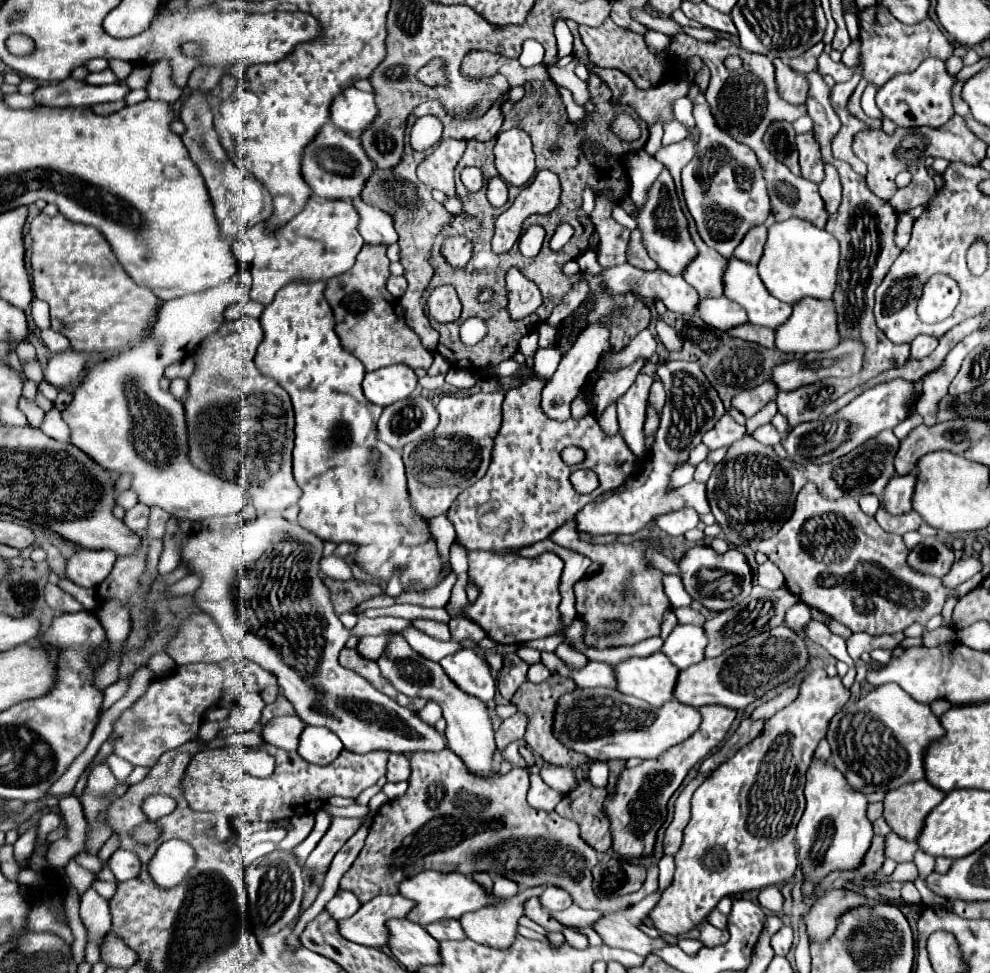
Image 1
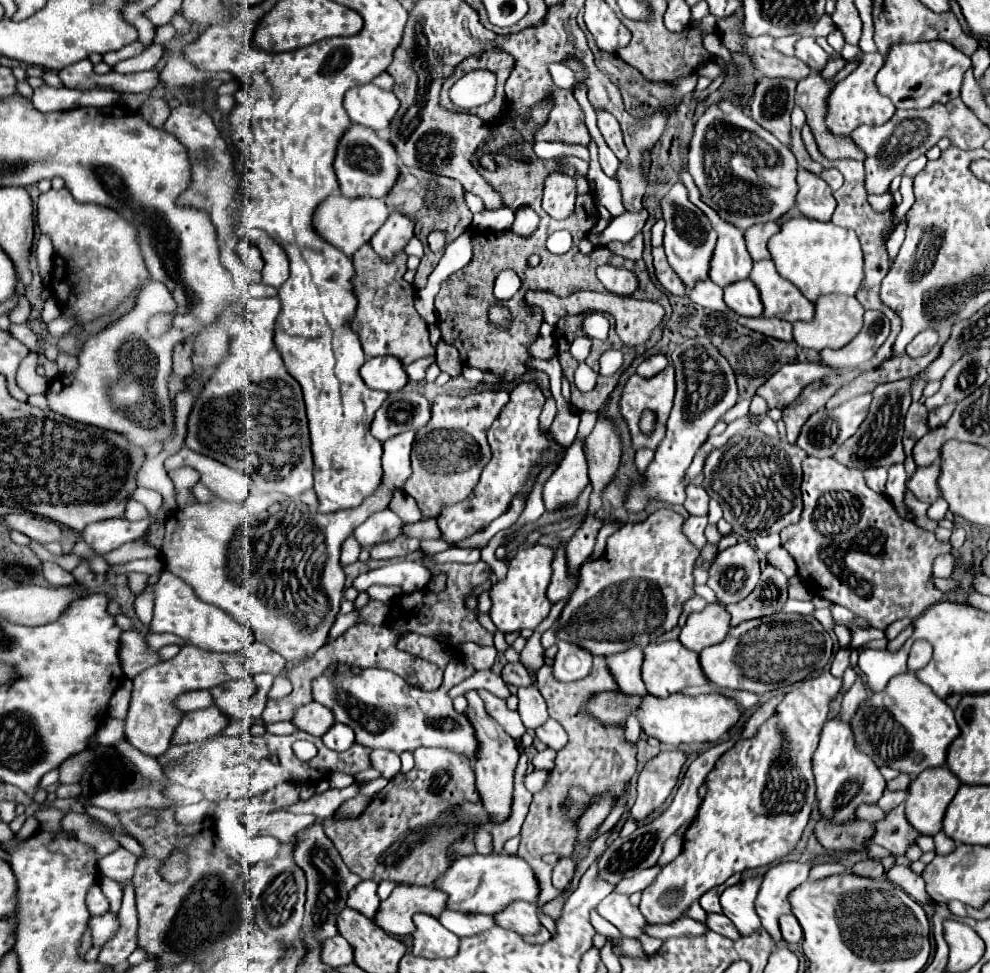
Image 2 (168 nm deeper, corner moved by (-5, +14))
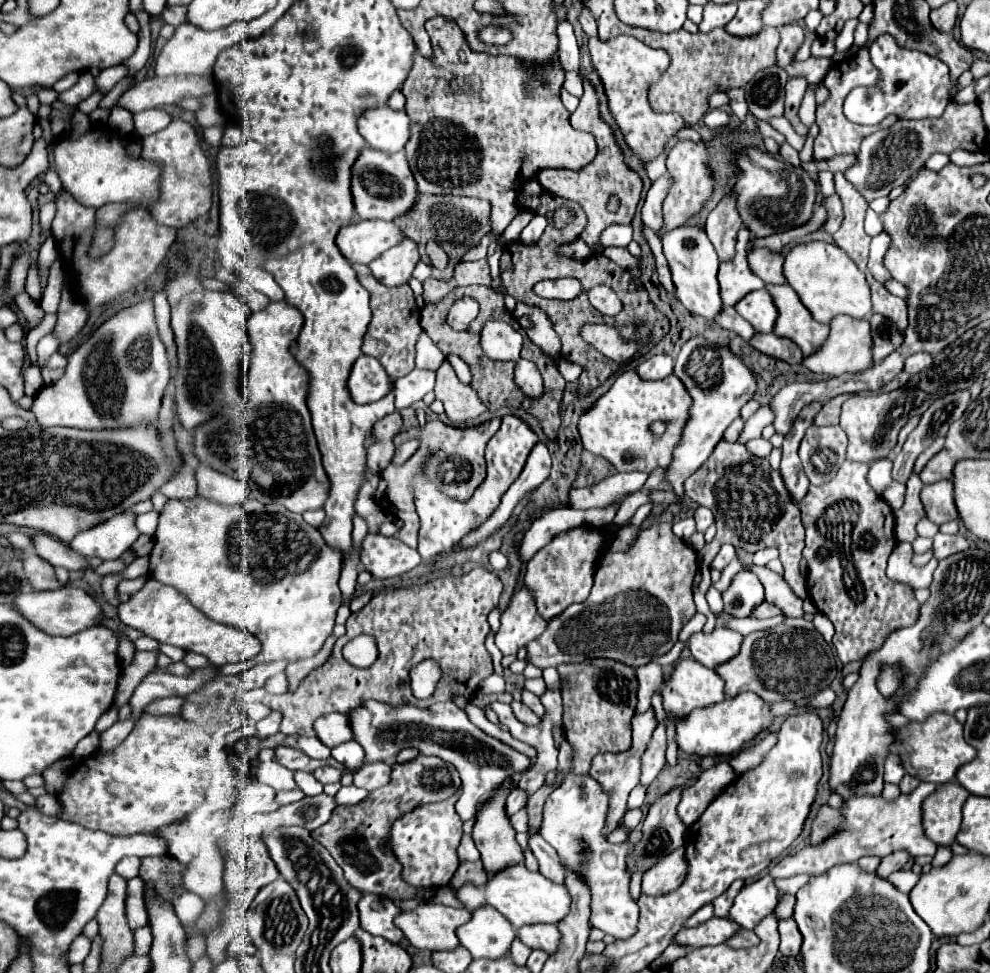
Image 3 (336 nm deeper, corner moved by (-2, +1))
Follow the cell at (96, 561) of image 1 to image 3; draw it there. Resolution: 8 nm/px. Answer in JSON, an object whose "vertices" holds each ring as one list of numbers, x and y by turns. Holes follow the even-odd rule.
{"vertices":[[126,511,94,529,82,531,72,539,70,547,84,557,98,557,102,561,118,559,140,535,134,525,134,517,136,515,132,511]]}

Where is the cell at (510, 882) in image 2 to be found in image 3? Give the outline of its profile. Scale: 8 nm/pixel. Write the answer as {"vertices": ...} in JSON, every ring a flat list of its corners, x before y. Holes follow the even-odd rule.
{"vertices":[[522,861,494,873,494,877,490,877,484,887,476,887,474,883,466,883,458,887,456,897,468,913,474,913,484,905,494,907,512,923,514,929,520,929,522,925,532,925,532,923,556,923,568,913,568,907,570,907,570,895,564,885,554,885,552,881,542,877,542,873,528,871]]}

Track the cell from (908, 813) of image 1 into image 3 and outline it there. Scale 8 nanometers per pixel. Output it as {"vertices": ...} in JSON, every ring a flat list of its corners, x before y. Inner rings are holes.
{"vertices":[[958,781,938,785,936,791,926,797,922,803,922,829,930,841,944,847,954,841,966,797,968,791,960,787]]}

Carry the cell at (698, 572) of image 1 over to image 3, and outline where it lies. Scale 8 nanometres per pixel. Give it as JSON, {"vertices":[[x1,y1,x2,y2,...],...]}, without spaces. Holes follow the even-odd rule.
{"vertices":[[742,569,722,593,724,613,734,617,748,617,756,605,764,601,764,589,752,571]]}

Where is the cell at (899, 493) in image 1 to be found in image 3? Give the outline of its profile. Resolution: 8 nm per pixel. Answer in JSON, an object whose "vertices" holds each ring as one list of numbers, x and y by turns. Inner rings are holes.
{"vertices":[[944,479,932,485,924,485,920,491,920,501,924,505,924,511,928,519,936,525,942,525,946,521,958,519,956,509,954,509,954,499,952,499,952,481]]}

